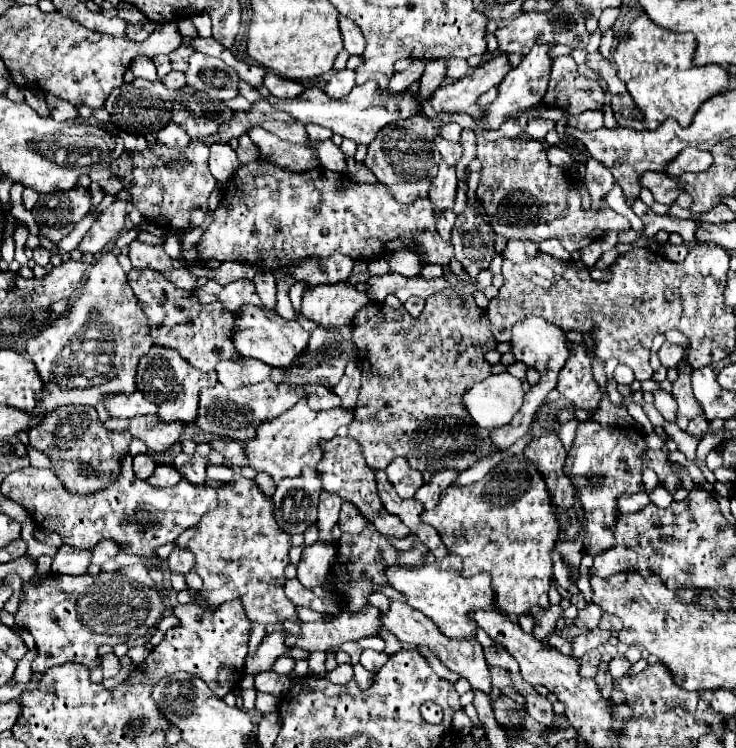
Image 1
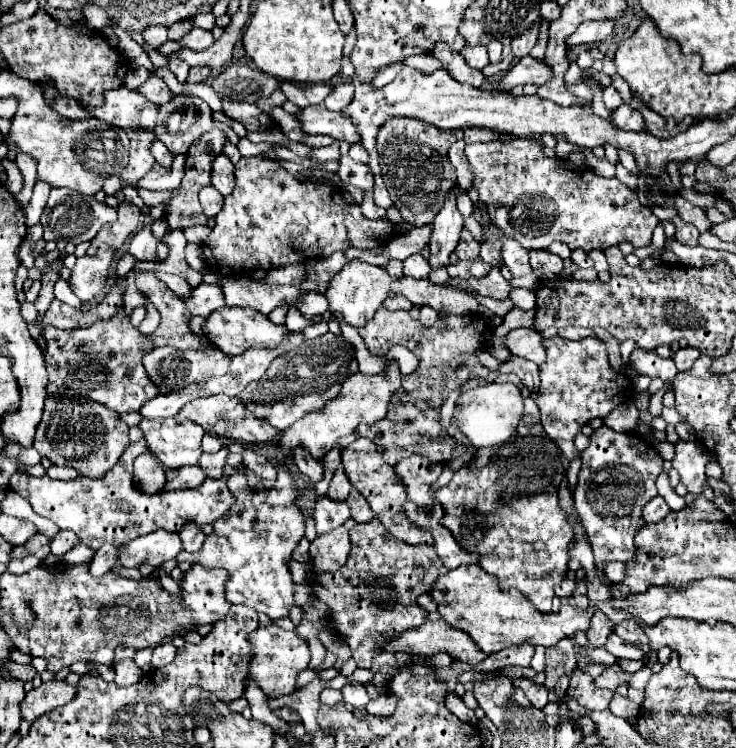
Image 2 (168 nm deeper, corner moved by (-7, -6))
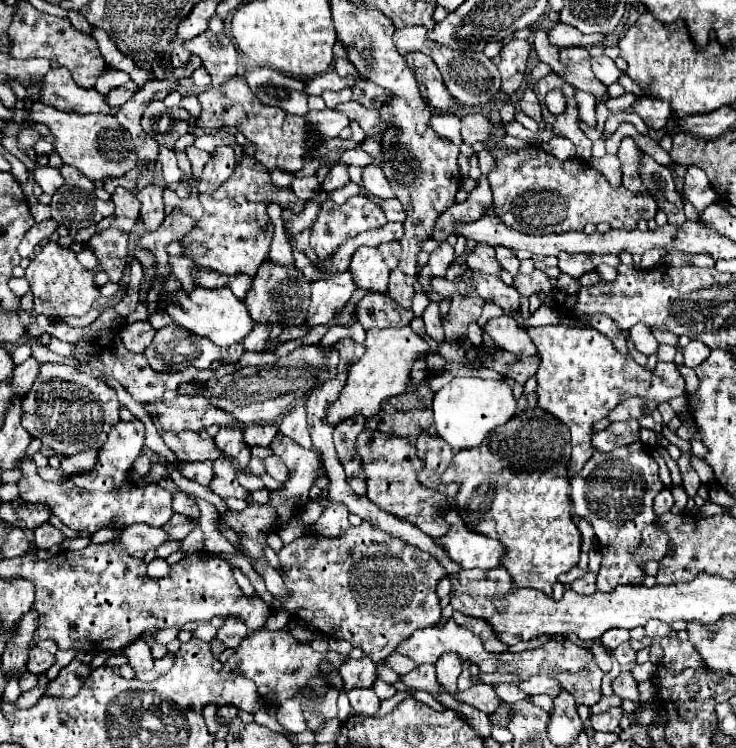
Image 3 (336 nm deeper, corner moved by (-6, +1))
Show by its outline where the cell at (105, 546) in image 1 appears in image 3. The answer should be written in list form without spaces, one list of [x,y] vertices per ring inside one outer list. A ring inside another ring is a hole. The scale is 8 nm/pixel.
[[[175,513],[171,517],[171,521],[163,529],[171,535],[173,541],[181,541],[181,539],[185,539],[195,529],[195,525],[193,525],[193,521],[185,521],[185,517],[181,517],[179,513]]]

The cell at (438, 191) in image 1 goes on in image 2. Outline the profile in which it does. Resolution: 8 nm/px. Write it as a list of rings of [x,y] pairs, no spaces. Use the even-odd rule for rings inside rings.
[[[456,188],[446,192],[446,200],[442,210],[436,214],[434,222],[430,224],[430,266],[448,266],[448,256],[454,252],[460,230],[464,226],[464,218],[456,206]]]

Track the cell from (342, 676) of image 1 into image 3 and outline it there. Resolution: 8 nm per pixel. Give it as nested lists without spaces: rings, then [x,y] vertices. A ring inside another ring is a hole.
[[[353,689],[349,691],[349,701],[357,713],[375,715],[379,711],[379,697],[373,689]]]

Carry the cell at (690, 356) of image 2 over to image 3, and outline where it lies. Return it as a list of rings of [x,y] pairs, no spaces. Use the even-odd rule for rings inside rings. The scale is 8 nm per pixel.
[[[689,341],[689,345],[683,349],[683,355],[685,355],[685,365],[695,369],[697,365],[701,365],[701,361],[705,361],[705,357],[709,357],[711,349],[701,343],[701,341]]]

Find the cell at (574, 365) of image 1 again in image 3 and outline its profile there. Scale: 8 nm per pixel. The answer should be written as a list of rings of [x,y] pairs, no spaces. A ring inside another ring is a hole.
[[[547,325],[529,327],[529,337],[537,345],[541,365],[537,371],[537,395],[539,407],[561,419],[571,431],[571,465],[569,471],[575,475],[593,457],[593,425],[609,415],[619,403],[629,397],[641,397],[655,403],[669,401],[685,393],[685,379],[681,377],[675,363],[657,361],[655,369],[637,365],[631,357],[623,357],[611,343],[609,337],[587,327]]]

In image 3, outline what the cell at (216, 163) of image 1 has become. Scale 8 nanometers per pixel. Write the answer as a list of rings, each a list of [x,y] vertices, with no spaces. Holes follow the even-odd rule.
[[[217,147],[215,155],[205,165],[205,171],[199,181],[199,193],[213,193],[223,181],[233,175],[235,169],[235,153],[231,147]]]

